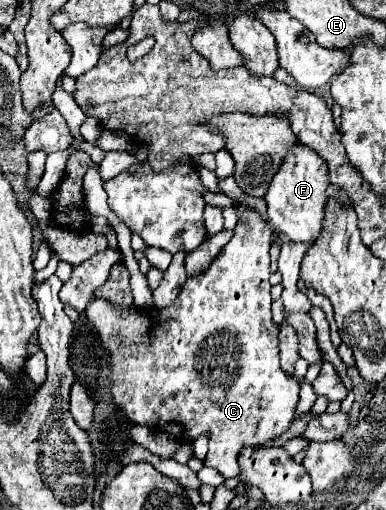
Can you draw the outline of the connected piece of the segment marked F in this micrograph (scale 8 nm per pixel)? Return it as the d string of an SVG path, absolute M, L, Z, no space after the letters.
M295 145L291 153L285 157L283 167L273 177L269 191L265 195L269 223L289 241L313 243L323 233L323 219L327 207L327 187L329 187L329 171L327 163L313 151L303 145Z

